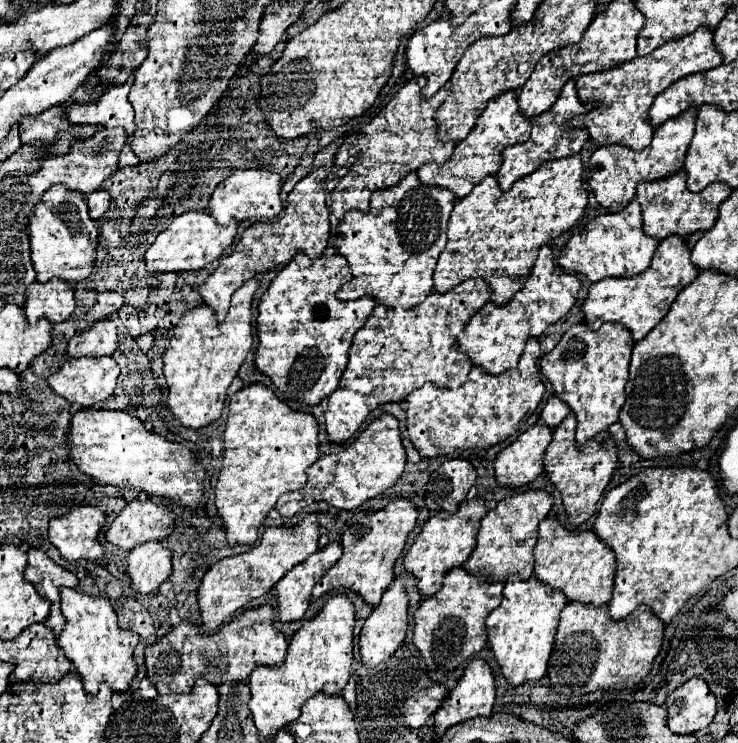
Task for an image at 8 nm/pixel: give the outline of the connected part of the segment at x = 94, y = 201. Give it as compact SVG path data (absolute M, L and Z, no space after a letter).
M98 190L86 196L88 200L88 208L90 208L90 216L94 220L104 218L104 214L110 210L110 194L106 190Z

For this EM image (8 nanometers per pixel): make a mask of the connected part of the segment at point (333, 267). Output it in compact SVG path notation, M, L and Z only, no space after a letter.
M298 254L288 266L284 266L278 272L270 288L264 292L258 304L258 320L256 320L258 350L254 356L254 364L278 388L280 400L298 402L304 406L316 406L338 388L340 376L348 364L348 348L352 344L352 338L376 308L374 300L364 300L364 298L352 302L338 300L336 292L348 280L352 280L352 272L344 256L334 254L312 260L306 254Z

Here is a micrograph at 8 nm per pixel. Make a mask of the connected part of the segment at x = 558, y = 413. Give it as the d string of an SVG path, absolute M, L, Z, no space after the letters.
M550 396L548 402L546 402L546 406L542 408L540 418L542 418L542 422L546 426L556 428L568 416L568 412L570 412L570 408L566 408L566 404L562 404L562 400L558 400L556 396Z

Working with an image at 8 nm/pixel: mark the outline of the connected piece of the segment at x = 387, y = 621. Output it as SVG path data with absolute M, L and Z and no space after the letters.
M394 580L392 586L384 592L382 602L372 610L372 614L366 618L366 624L360 632L360 660L362 666L374 668L380 662L386 662L404 642L408 630L408 596L400 580Z

